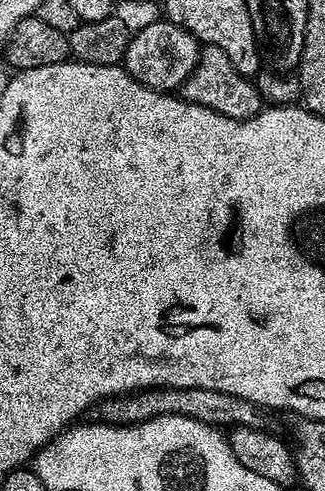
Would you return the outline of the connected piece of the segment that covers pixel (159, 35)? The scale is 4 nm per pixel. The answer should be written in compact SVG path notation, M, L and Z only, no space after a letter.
M159 19L156 23L148 23L148 27L131 36L124 68L132 75L132 79L147 85L149 89L178 91L188 79L188 75L192 75L199 60L199 41L184 27L172 23L169 19Z

